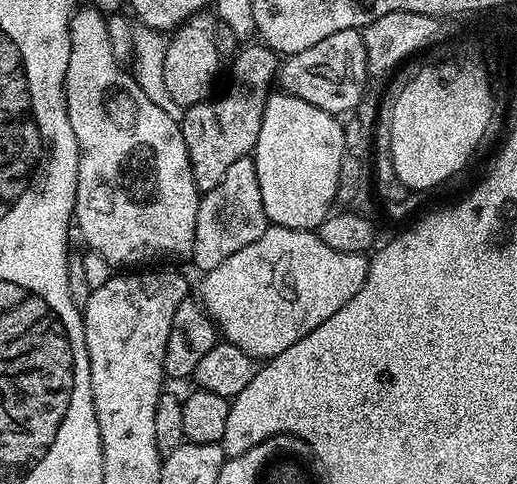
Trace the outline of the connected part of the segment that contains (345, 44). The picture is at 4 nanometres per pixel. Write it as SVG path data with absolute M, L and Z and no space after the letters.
M345 30L328 36L328 40L320 40L320 44L312 44L312 48L304 48L304 52L289 55L280 66L281 89L300 100L308 100L308 104L316 104L316 108L327 110L329 114L342 116L362 98L366 90L368 67L366 65L366 49L361 33L357 30Z

